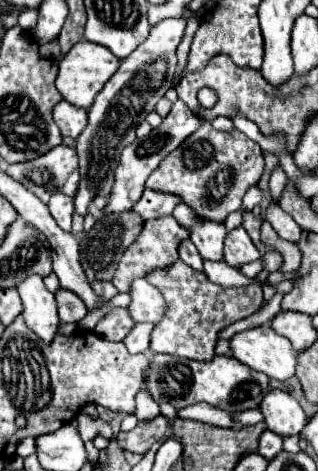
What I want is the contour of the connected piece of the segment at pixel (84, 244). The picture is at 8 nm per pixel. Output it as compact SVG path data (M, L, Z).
M135 212L111 214L107 218L101 218L101 222L95 222L93 230L87 232L79 242L79 246L81 246L81 264L83 264L83 270L89 278L89 282L111 280L113 278L115 266L119 264L123 252L137 240L141 228L143 228L143 218Z

